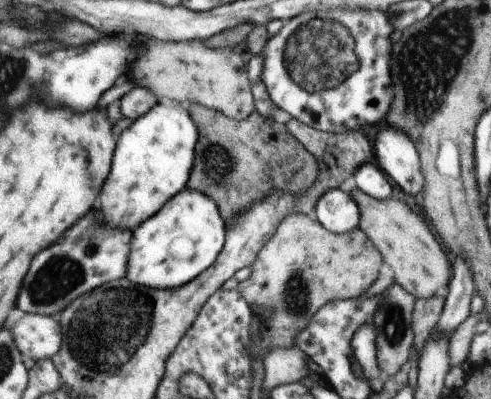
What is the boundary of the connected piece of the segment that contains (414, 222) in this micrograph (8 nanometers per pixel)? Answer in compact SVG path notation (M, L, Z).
M360 189L352 190L350 194L359 208L359 227L380 251L383 262L391 266L396 283L416 299L436 295L440 288L448 286L452 258L444 253L428 224L416 212L392 197L378 200Z

